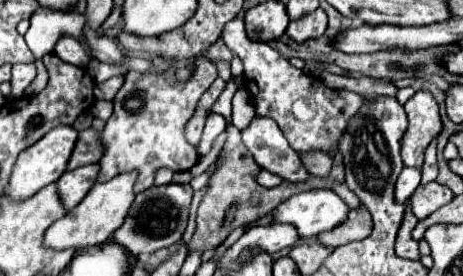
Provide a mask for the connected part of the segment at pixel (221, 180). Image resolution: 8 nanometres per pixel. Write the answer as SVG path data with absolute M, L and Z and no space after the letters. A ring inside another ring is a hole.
M229 123L229 127L227 127L227 139L225 139L225 145L223 145L223 149L219 153L219 159L217 159L217 171L211 175L209 185L207 185L207 193L205 193L205 197L203 197L199 209L197 209L197 227L195 227L195 233L193 233L193 237L191 237L189 245L187 245L189 251L209 251L209 249L219 247L221 241L235 227L239 227L243 223L251 223L251 221L261 219L263 215L267 215L269 211L273 211L277 205L281 205L285 199L293 197L295 193L311 191L311 189L317 189L317 187L331 187L335 183L343 183L343 159L341 159L341 153L337 153L333 157L333 167L331 167L329 177L315 177L315 175L311 175L303 183L283 181L279 187L267 189L267 187L261 187L257 183L259 171L261 171L261 167L255 163L253 155L249 155L247 147L241 143L239 129L233 123ZM233 203L239 203L235 221L233 223L225 223L227 209Z

